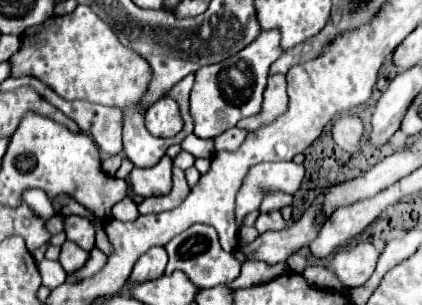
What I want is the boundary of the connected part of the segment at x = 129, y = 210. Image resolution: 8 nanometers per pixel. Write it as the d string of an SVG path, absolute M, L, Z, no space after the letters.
M126 196L114 205L110 212L111 219L117 219L123 222L134 221L139 215L137 204L130 196Z

